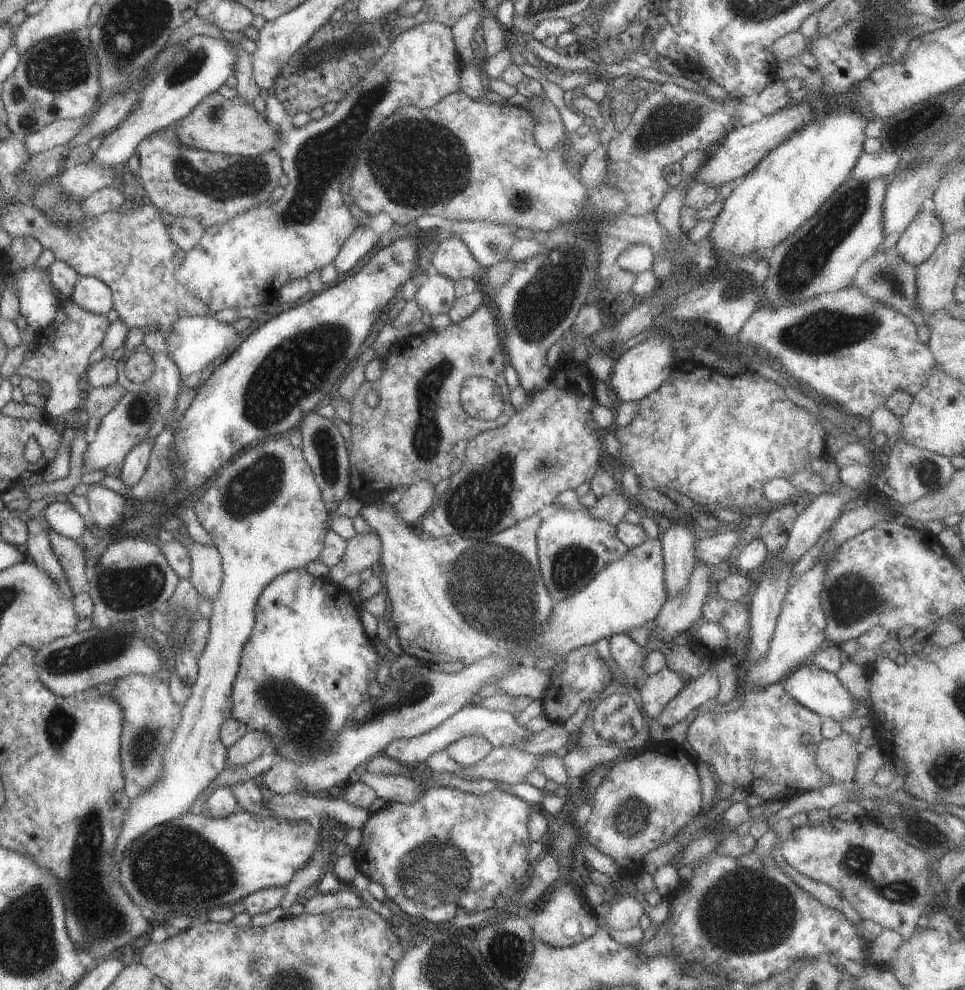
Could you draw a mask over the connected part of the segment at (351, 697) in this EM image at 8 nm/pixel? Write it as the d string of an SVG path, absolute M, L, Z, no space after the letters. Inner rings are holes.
M289 570L281 576L277 576L275 580L271 580L265 588L263 588L263 594L259 594L257 598L257 606L255 606L255 622L253 622L253 630L247 638L247 642L243 644L241 648L241 654L239 654L239 670L235 674L235 680L233 680L233 686L231 686L231 718L241 722L243 726L247 726L247 730L257 730L257 728L267 728L269 732L273 732L277 736L277 742L275 744L275 750L279 750L279 754L283 758L289 758L289 760L299 760L299 758L309 758L309 756L315 756L319 754L319 750L325 750L329 746L331 740L335 740L335 734L337 734L337 728L341 726L343 718L349 714L349 710L363 698L369 698L365 688L369 686L369 682L373 680L379 680L379 668L381 664L377 664L377 654L371 650L371 642L369 638L363 634L361 630L361 624L357 620L357 614L359 614L359 608L355 608L349 598L347 598L347 592L341 588L341 586L327 586L327 582L321 580L315 580L311 578L305 570Z

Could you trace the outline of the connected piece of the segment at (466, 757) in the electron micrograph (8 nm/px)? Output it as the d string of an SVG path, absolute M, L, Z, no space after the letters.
M463 736L451 744L447 744L443 748L447 752L447 756L461 764L463 768L469 768L473 764L477 764L481 758L485 758L491 750L493 750L493 744L487 742L487 738L483 736Z

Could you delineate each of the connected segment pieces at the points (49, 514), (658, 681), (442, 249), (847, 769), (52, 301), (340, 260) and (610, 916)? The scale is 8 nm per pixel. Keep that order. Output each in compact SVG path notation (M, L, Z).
M57 496L55 502L49 502L43 510L43 520L47 528L53 528L65 538L79 540L81 534L85 534L83 518L75 512L75 506L69 502L67 496Z
M667 668L659 670L657 674L647 676L647 680L637 688L639 712L647 720L655 720L657 714L663 710L663 706L667 706L667 702L671 702L671 698L675 698L675 694L679 694L679 690L683 686L685 686L685 682L679 680Z
M447 238L443 242L437 242L431 246L433 254L429 260L429 268L435 274L443 274L447 278L461 280L461 278L473 278L479 280L481 268L471 258L469 250L459 244L455 238Z
M843 730L835 738L819 742L815 750L815 764L825 770L833 782L849 782L857 770L859 756L857 738Z
M35 268L25 270L17 276L15 288L19 292L19 312L31 326L33 334L45 328L53 318L59 300L51 294L51 280L47 272Z
M369 226L359 228L355 232L353 238L347 238L347 242L339 248L339 252L333 258L333 270L337 276L345 276L351 268L355 268L355 264L377 244L377 236L371 232Z
M623 896L621 900L617 900L615 904L605 906L603 910L597 912L597 922L605 928L607 934L611 932L625 932L629 928L639 926L637 920L647 914L647 906L639 904L637 900Z

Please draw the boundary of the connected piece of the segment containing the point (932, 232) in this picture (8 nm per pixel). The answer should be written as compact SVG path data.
M919 210L915 218L909 222L909 226L901 232L895 252L911 266L919 266L923 260L927 260L943 236L943 222L933 210Z

